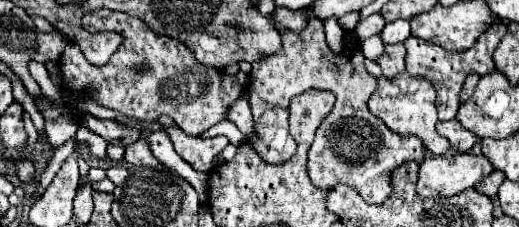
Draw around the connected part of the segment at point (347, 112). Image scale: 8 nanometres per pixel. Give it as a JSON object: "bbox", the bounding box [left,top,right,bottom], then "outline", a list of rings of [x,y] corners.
{"bbox":[249,20,425,204],"outline":[[[309,20],[307,32],[299,32],[299,36],[287,34],[281,38],[283,38],[283,52],[277,52],[275,56],[267,56],[263,60],[253,62],[253,70],[249,74],[249,104],[253,110],[253,120],[255,120],[255,130],[257,130],[257,134],[251,136],[249,142],[257,148],[259,156],[263,160],[267,160],[269,164],[289,160],[297,152],[297,144],[295,144],[293,136],[289,134],[291,98],[299,96],[311,88],[329,90],[335,94],[337,100],[335,100],[335,108],[331,110],[331,114],[317,128],[315,140],[307,154],[307,174],[311,178],[311,184],[319,190],[331,190],[337,184],[349,184],[349,186],[357,188],[359,194],[371,204],[379,204],[379,202],[387,200],[387,196],[391,194],[391,180],[389,180],[391,172],[395,168],[399,168],[399,164],[405,164],[407,160],[423,160],[425,148],[419,138],[395,134],[377,116],[371,116],[371,112],[367,112],[367,100],[375,92],[375,78],[371,74],[367,74],[367,70],[363,68],[365,58],[363,58],[361,48],[357,44],[353,44],[347,36],[345,38],[347,50],[341,56],[335,56],[325,42],[325,32],[323,32],[321,20]]]}

